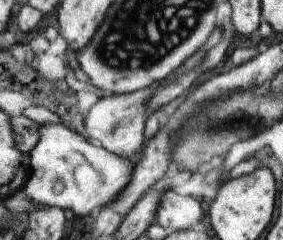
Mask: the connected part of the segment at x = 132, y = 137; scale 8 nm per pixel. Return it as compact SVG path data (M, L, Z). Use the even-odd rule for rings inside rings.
M154 86L141 89L135 93L125 93L122 95L110 95L105 99L101 99L97 104L93 105L91 112L86 116L85 124L86 129L95 141L99 141L100 144L108 151L117 154L117 156L128 159L129 161L137 160L139 154L142 152L143 142L145 142L145 122L149 118L148 110L146 109L146 103L152 98L152 95L156 92Z

